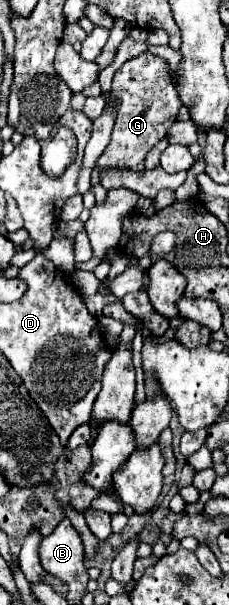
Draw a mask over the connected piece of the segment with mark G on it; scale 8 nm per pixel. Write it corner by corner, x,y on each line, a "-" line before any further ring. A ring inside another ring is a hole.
149,52
127,60
113,78
111,92
115,96
121,96
121,106
117,112
115,128
111,134
111,142
97,160
97,166
91,176
91,188
101,184
101,172
119,168
119,170
131,170
131,172
143,172
145,170
145,154
163,138
167,138
167,132
171,124
177,120
177,112
183,106
173,80
169,78
169,66
163,58
153,56

